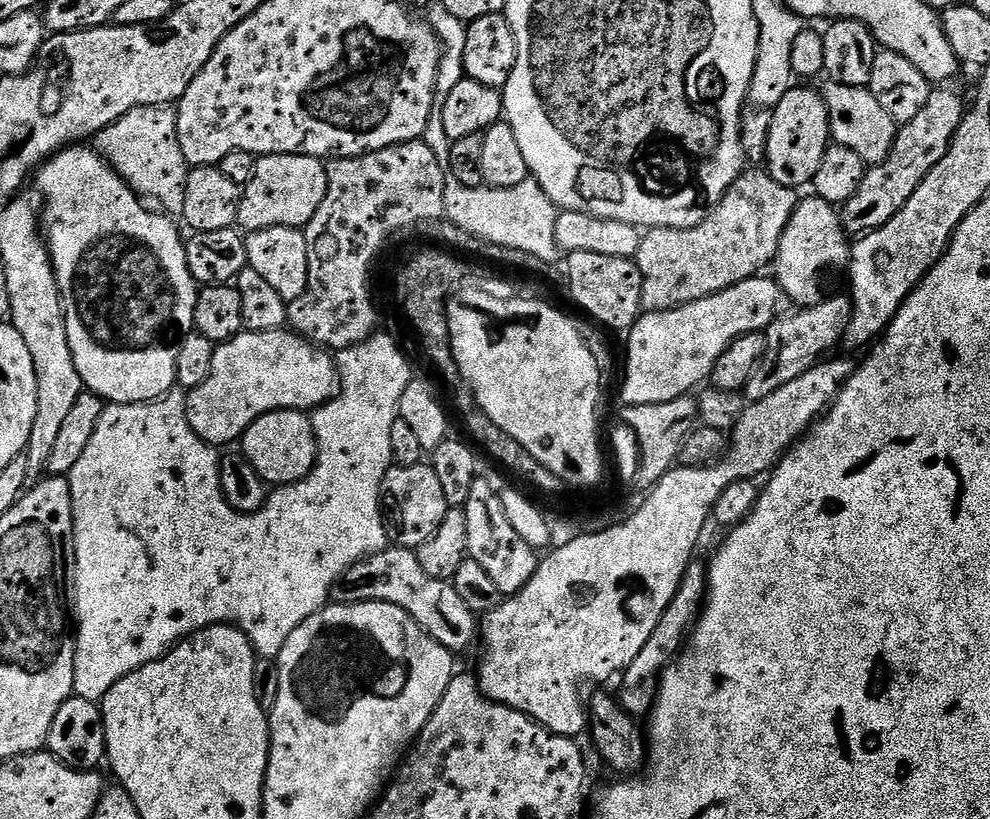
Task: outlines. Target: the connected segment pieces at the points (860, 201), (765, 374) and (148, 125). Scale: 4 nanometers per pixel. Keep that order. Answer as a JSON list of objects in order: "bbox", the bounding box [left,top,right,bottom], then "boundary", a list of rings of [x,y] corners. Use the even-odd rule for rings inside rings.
[{"bbox":[842,86,966,237],"boundary":[[[948,86],[933,87],[921,112],[912,121],[899,125],[896,141],[888,157],[881,164],[871,165],[865,171],[862,186],[858,186],[858,190],[854,190],[854,198],[842,206],[844,231],[849,237],[865,236],[890,222],[890,218],[894,218],[894,214],[898,214],[906,202],[910,202],[922,178],[926,178],[926,174],[930,174],[930,170],[942,162],[966,111],[963,98],[954,89],[944,87]]]},{"bbox":[742,294,852,401],"boundary":[[[832,294],[821,304],[800,308],[794,312],[781,316],[764,332],[766,350],[762,354],[760,365],[756,367],[754,374],[748,379],[748,384],[742,389],[745,401],[766,398],[774,394],[774,390],[786,386],[786,382],[794,382],[798,374],[806,374],[806,370],[821,363],[831,353],[828,351],[836,343],[838,345],[841,343],[848,319],[852,316],[852,301],[847,295]]]},{"bbox":[94,107,190,213],"boundary":[[[171,107],[130,110],[121,120],[96,135],[94,148],[107,160],[108,167],[117,172],[137,196],[149,201],[157,200],[161,204],[157,205],[165,213],[183,213],[190,165],[182,152],[178,122]]]}]

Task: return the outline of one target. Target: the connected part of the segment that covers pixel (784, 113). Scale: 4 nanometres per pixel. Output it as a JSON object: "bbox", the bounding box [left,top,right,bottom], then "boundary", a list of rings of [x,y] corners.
{"bbox":[766,86,832,190],"boundary":[[[793,86],[790,94],[778,102],[772,111],[770,128],[770,146],[766,171],[774,178],[774,182],[782,182],[782,186],[790,186],[797,190],[811,185],[818,174],[818,166],[822,166],[822,158],[826,154],[832,134],[828,121],[828,104],[819,91],[812,86]]]}

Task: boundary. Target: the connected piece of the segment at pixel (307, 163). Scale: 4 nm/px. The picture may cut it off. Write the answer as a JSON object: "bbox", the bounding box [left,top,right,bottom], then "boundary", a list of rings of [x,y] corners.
{"bbox":[236,154,328,233],"boundary":[[[274,154],[257,159],[254,178],[243,185],[236,224],[245,233],[270,230],[270,226],[303,229],[326,198],[328,170],[319,156]]]}

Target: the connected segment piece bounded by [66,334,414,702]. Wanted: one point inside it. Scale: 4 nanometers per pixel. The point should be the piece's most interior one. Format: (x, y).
(160, 554)

